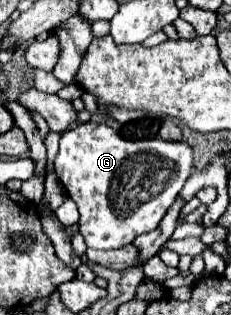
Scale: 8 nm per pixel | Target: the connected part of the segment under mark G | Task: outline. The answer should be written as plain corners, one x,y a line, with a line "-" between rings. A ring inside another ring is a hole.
93,121
75,125
61,135
55,163
61,185
79,207
81,235
85,237
87,247
93,249
117,249
129,245
135,237
153,231
171,203
175,203
191,169
193,149
183,141
165,141
159,137
131,141
109,125
-
67,151
73,151
73,163
69,165
-
135,163
139,163
139,171
133,171

